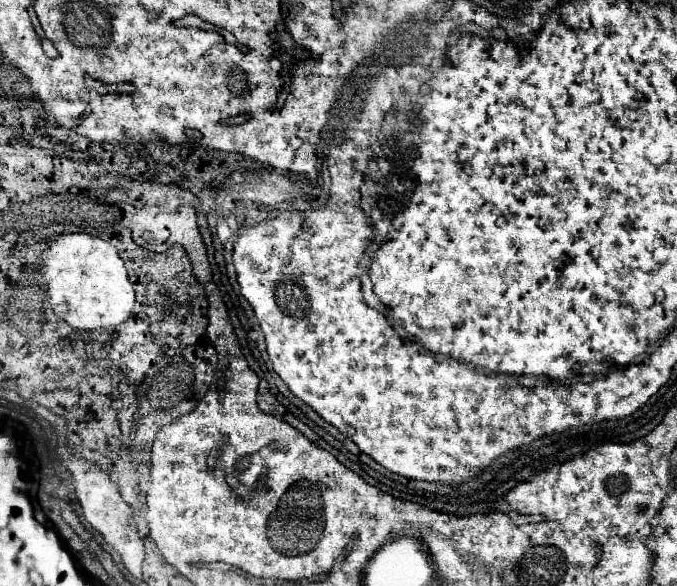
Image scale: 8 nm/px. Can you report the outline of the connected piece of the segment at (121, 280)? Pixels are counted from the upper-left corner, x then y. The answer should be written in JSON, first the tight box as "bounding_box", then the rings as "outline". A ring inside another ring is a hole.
{"bounding_box":[37,233,135,329],"outline":[[[85,233],[59,235],[47,242],[48,249],[37,259],[37,267],[45,279],[47,299],[57,315],[57,321],[65,321],[75,329],[97,329],[119,325],[127,319],[135,303],[133,285],[127,279],[127,269],[117,249],[101,237]]]}

